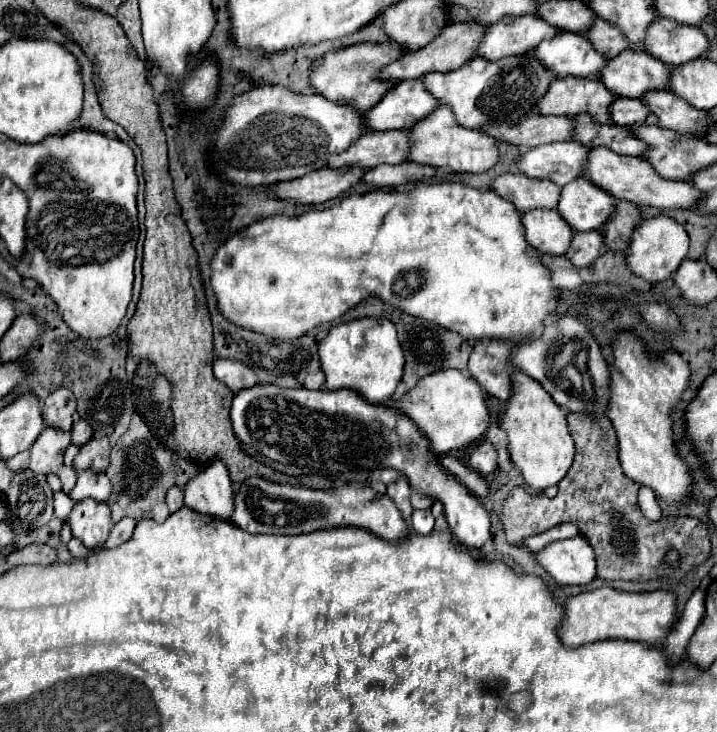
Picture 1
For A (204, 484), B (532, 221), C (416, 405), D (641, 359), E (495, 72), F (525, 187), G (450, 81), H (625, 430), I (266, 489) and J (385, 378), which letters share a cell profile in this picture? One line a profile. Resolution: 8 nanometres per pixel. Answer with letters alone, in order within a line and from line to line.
A
B
C
D H
E G
F
I
J

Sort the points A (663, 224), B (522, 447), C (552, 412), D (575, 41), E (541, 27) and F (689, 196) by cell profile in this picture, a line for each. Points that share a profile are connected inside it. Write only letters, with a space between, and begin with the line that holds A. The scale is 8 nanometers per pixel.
A
B C
D
E
F

